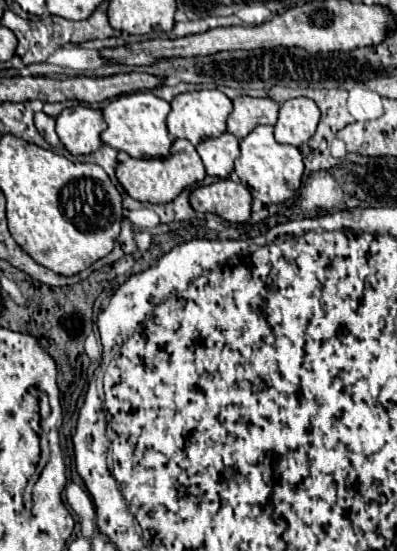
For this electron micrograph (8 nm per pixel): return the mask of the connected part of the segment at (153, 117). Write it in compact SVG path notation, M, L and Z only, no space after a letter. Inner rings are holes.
M132 92L110 100L110 104L102 110L108 128L102 132L102 142L124 150L132 158L162 158L170 154L170 134L166 130L166 116L170 112L170 104L152 92Z

